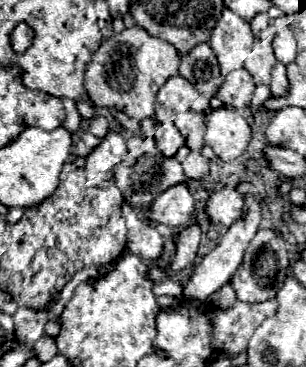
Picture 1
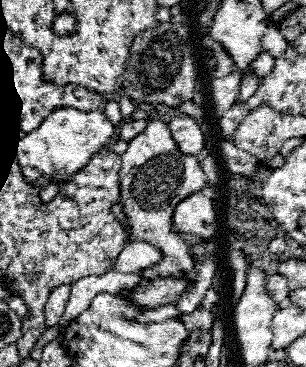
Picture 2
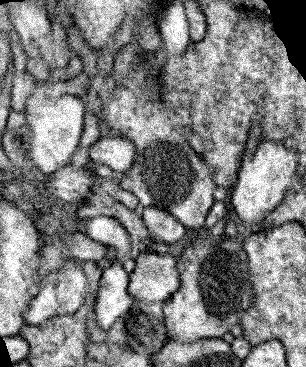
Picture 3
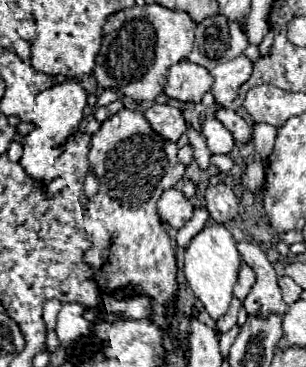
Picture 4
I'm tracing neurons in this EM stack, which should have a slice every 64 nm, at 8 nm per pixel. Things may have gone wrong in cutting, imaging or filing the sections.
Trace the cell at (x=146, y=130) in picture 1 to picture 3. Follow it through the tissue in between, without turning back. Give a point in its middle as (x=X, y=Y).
(x=132, y=223)

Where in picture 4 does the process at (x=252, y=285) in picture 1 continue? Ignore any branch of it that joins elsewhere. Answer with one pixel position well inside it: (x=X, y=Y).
(x=247, y=277)

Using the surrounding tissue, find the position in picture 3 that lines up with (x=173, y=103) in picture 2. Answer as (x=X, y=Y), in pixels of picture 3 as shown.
(x=191, y=251)

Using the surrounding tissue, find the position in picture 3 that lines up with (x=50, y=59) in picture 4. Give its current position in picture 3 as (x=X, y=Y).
(x=284, y=238)

